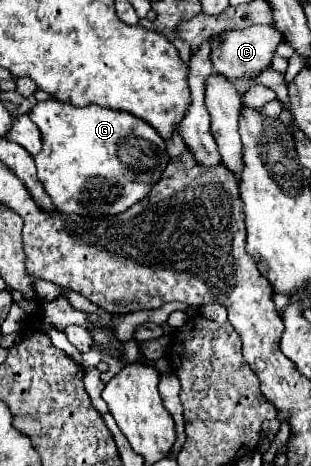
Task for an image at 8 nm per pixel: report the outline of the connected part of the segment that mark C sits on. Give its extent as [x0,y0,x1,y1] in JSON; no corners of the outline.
[209,25,283,79]

